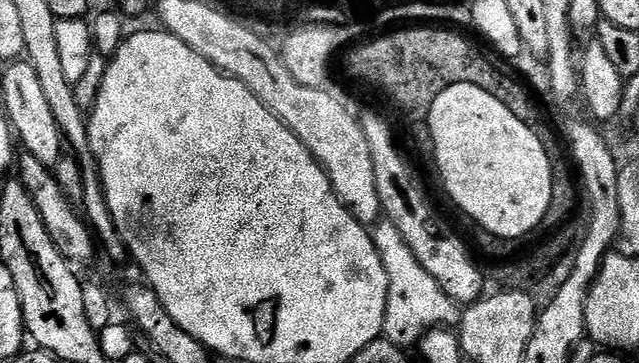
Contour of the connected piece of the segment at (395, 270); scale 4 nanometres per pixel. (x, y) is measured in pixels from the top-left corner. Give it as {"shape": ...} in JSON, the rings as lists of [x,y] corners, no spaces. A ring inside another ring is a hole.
{"shape":[[[382,219],[372,226],[371,236],[379,251],[379,259],[383,259],[383,271],[387,271],[384,340],[402,347],[417,347],[432,329],[452,330],[460,326],[462,306],[453,301],[451,295],[447,295],[447,291],[435,283],[435,278],[427,272],[427,267],[415,259],[415,251],[411,251],[403,235],[399,235],[399,227]]]}

